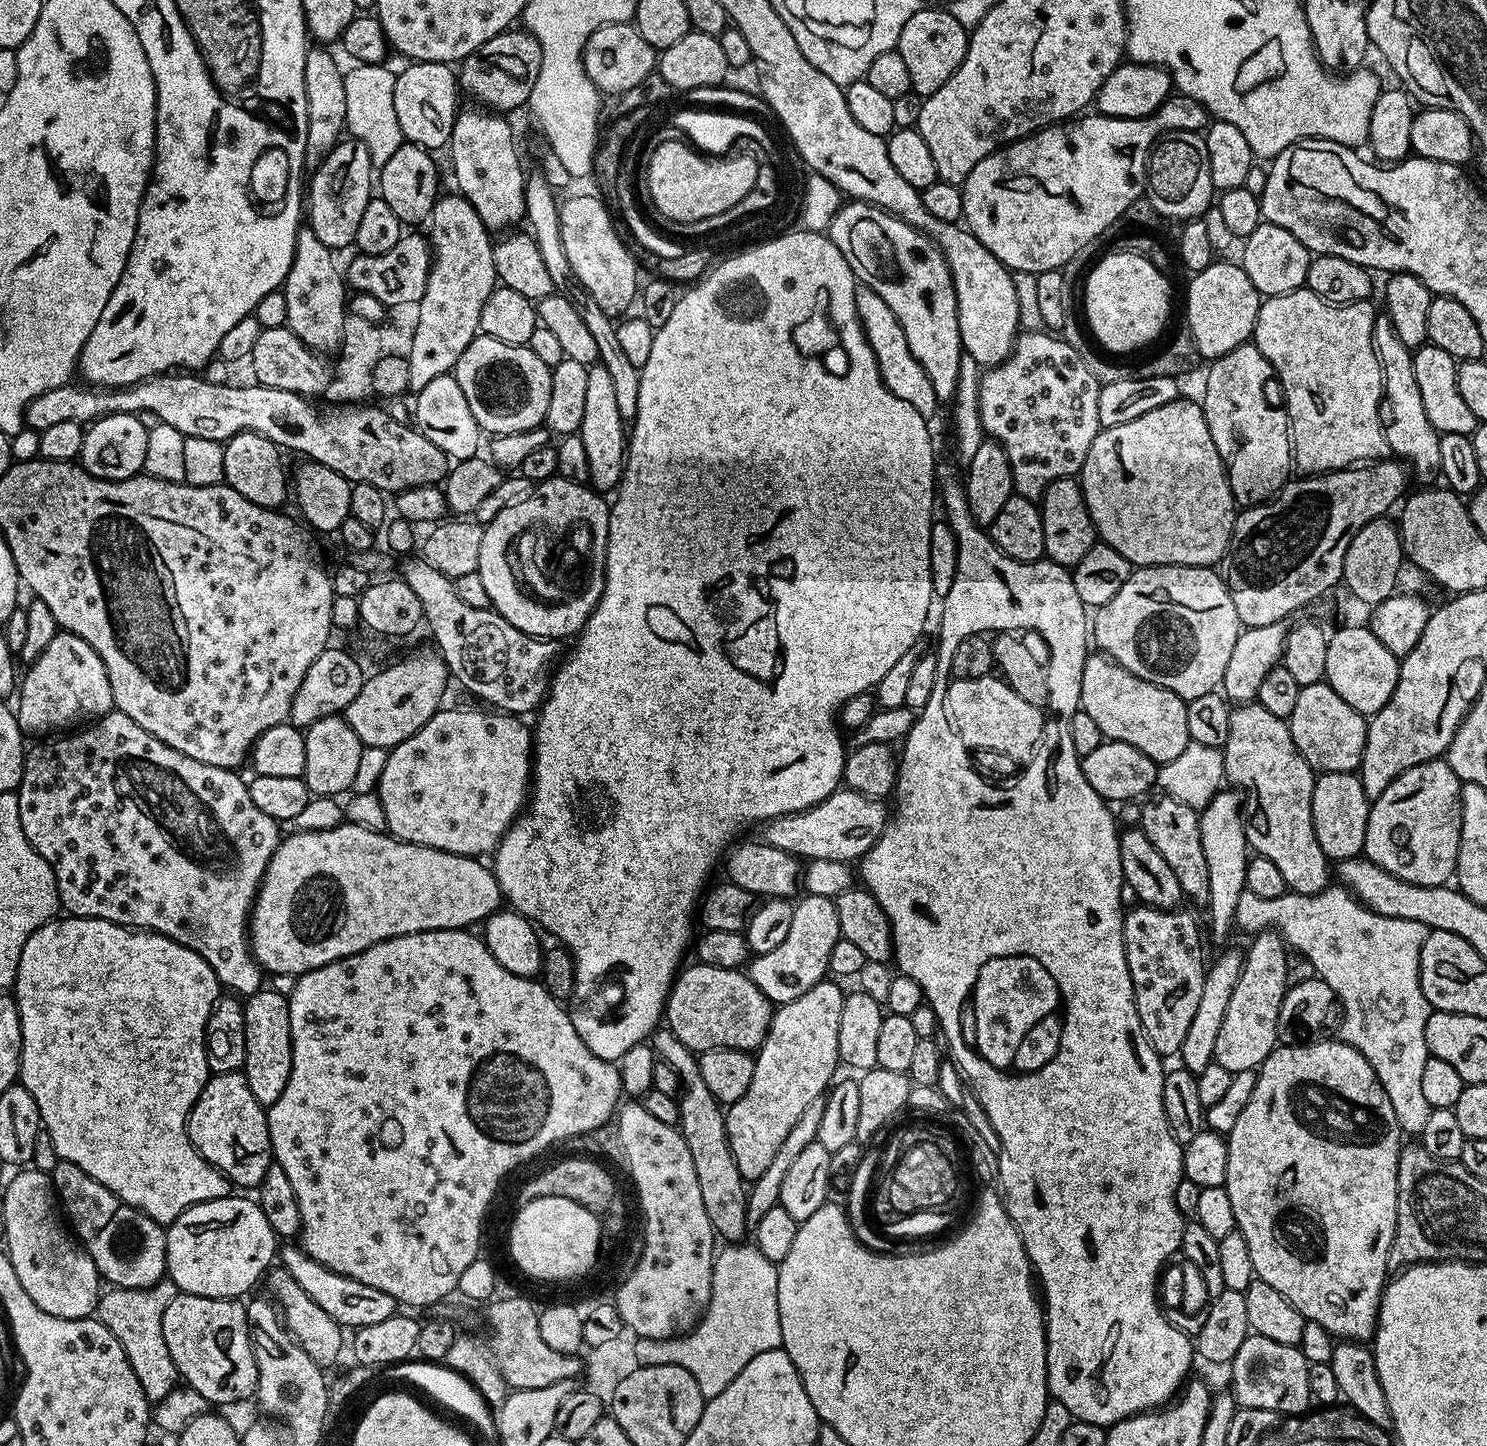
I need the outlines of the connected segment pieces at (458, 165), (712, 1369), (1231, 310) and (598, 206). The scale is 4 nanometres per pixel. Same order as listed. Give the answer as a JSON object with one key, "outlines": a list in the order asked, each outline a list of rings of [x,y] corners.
{"outlines":[[[[472,106],[469,112],[461,111],[457,115],[450,141],[452,172],[456,175],[457,186],[460,187],[457,188],[459,195],[465,196],[470,206],[478,210],[478,218],[482,218],[482,222],[492,234],[515,229],[519,225],[516,223],[525,219],[526,175],[524,176],[524,168],[520,165],[516,136],[504,120],[507,119],[495,111]]],[[[736,1242],[719,1249],[712,1263],[711,1298],[692,1331],[670,1339],[637,1337],[634,1353],[639,1367],[678,1365],[694,1378],[705,1401],[726,1390],[750,1359],[782,1346],[778,1314],[779,1267],[756,1249]]],[[[1213,262],[1206,270],[1195,273],[1188,284],[1188,324],[1187,331],[1192,333],[1201,357],[1205,361],[1217,360],[1222,354],[1230,354],[1238,346],[1249,343],[1256,331],[1256,319],[1262,299],[1260,291],[1250,282],[1246,270],[1239,263],[1220,264]]],[[[599,195],[596,196],[572,196],[568,201],[560,204],[560,225],[562,226],[562,246],[566,246],[566,258],[570,258],[570,266],[576,275],[577,285],[587,292],[590,299],[598,302],[602,310],[613,318],[627,313],[631,306],[632,299],[637,299],[638,284],[636,288],[636,272],[638,265],[636,260],[628,253],[627,243],[616,233],[612,225],[612,216],[608,213],[609,205]]]]}

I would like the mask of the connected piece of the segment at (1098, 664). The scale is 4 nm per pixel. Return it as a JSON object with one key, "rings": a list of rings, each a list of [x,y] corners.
{"rings":[[[1090,654],[1086,658],[1086,666],[1082,670],[1080,711],[1090,714],[1098,730],[1102,730],[1105,740],[1126,742],[1126,746],[1135,746],[1158,766],[1166,762],[1174,762],[1174,758],[1178,758],[1178,754],[1182,754],[1182,750],[1186,750],[1186,746],[1190,743],[1190,726],[1186,726],[1187,709],[1187,703],[1182,698],[1178,698],[1178,694],[1130,674],[1130,670],[1126,670],[1109,656]]]}

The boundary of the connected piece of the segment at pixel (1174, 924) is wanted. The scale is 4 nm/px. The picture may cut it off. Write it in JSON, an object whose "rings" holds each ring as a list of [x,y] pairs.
{"rings":[[[1135,906],[1124,913],[1124,949],[1142,1030],[1161,1058],[1175,1057],[1202,998],[1206,971],[1200,928],[1185,910]]]}

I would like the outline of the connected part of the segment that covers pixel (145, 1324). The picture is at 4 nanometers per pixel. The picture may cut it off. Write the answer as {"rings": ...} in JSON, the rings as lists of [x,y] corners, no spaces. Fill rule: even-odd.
{"rings":[[[165,1278],[150,1288],[113,1287],[101,1295],[97,1304],[97,1319],[107,1326],[126,1350],[127,1360],[137,1374],[144,1397],[149,1402],[159,1402],[166,1398],[166,1394],[170,1394],[178,1384],[179,1372],[162,1333],[162,1314],[175,1298],[172,1294],[174,1285],[172,1280]]]}

